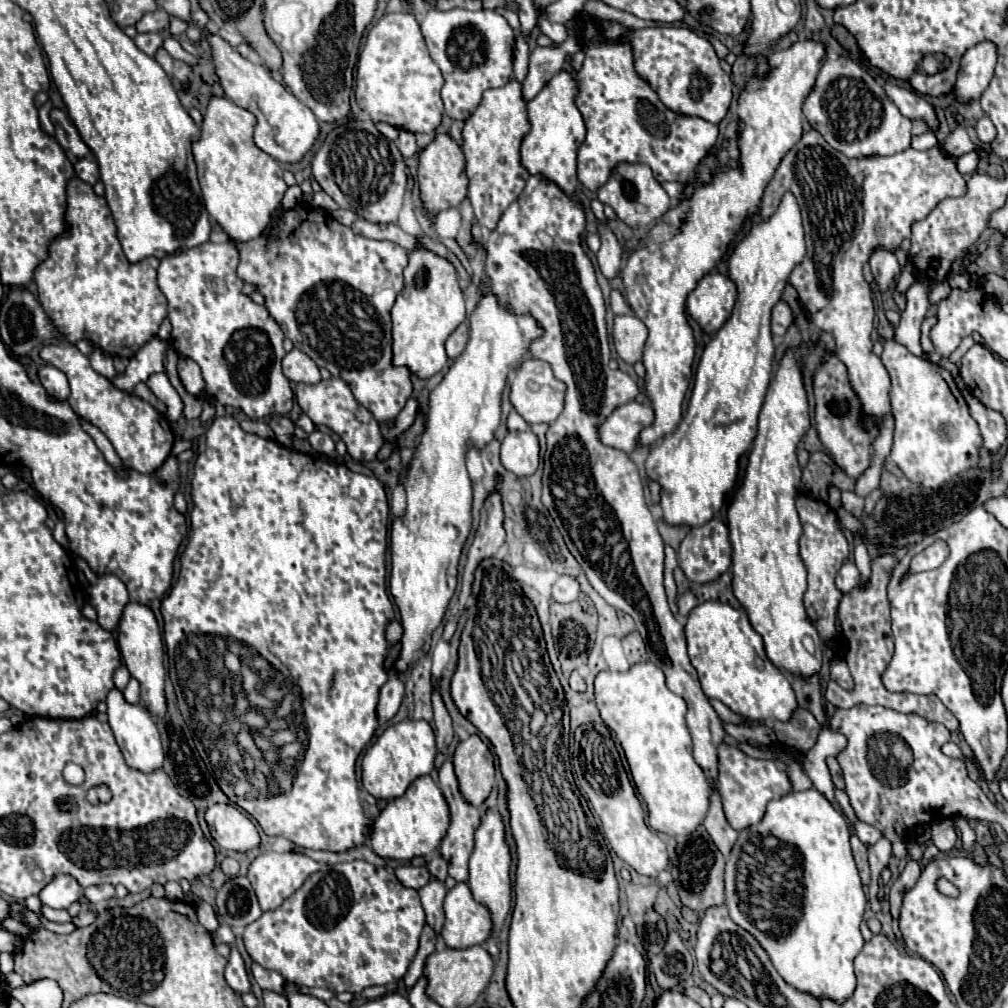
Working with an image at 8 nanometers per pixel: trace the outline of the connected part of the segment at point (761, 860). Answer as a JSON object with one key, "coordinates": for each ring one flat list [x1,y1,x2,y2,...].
{"coordinates":[[814,788,772,800,760,824,738,834,730,858,726,860,725,904,730,918,750,932,786,984,798,992,808,992,818,1002,846,1002,856,990,854,956,864,940,860,922,864,920,866,896,850,850,850,832,844,816]]}

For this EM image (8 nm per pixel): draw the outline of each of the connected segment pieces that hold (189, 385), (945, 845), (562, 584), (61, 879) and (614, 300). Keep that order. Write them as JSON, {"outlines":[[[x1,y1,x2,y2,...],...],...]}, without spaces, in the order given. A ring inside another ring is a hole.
{"outlines":[[[180,358,180,362,178,362,178,376,180,376,180,382,186,388,186,392,190,392,194,396,198,396,202,392,204,380,202,380,200,368,198,368,198,364,194,364,194,360]],[[950,818,932,824,932,842,936,844,938,850,942,850,942,852,952,850,954,844,956,844,956,838,958,838,956,836,956,826]],[[560,576,552,588,552,598,556,602,562,602,562,604,568,604,568,602,574,602,580,594,580,586,574,578,570,576]],[[56,876,40,892,40,900,54,910,66,910,72,902,80,900,80,886,72,876]],[[612,290,612,294,610,294,610,306,612,306,614,314,628,314,630,312,624,296,618,290]]]}

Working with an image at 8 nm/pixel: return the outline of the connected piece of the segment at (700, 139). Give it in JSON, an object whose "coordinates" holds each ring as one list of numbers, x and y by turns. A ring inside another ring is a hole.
{"coordinates":[[584,12,576,16,580,20,580,40,586,44,586,58,582,68,576,72,578,80,578,96,576,96,576,106,584,116,588,134,584,144,578,150,578,180,592,192,598,192,608,180,612,170,622,164,646,164,652,168,654,178,658,182,674,180,682,184,690,184,696,178,696,168,704,160,704,156,710,152,718,138,718,126,710,124,706,120,698,120,692,116,678,116,654,96,654,90,634,72,634,60,630,46,620,40,616,44,608,44,602,40,596,20,588,18]]}

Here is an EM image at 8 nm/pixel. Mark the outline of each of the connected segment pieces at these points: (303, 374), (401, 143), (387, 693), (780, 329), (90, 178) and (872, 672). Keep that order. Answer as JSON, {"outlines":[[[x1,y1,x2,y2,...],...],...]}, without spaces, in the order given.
{"outlines":[[[298,348,290,350,282,360,282,372,292,382,304,382,304,384,316,384,320,382,318,366]],[[402,130,402,132,400,132,400,136,398,136,398,140,396,140,396,144,398,144,398,148,400,148,400,152,402,152,402,156,404,156,404,158,410,158,410,156,414,156,414,154,418,152,416,138,414,138,414,134,412,134,412,132]],[[390,676,388,682,380,688,380,700,376,706,376,714,380,722,388,722,394,718,394,714,400,708,404,694,404,682,398,676]],[[778,302,772,308,772,334,782,336,788,330,790,324,792,324,792,312,790,312,788,304,786,302]],[[82,158,74,164,74,172,80,180,84,180,86,184,94,184,98,180,98,164,94,160,88,160,88,158]],[[878,554,876,558,872,558,870,580,866,584,858,584,856,588,852,588,850,592,846,592,842,596,840,606,838,606,838,620,842,626,842,634,848,642,846,662,848,662,854,682,856,682,856,688,852,692,843,690,836,695,839,693,838,686,833,684,833,680,830,680,827,683,826,692,823,694,824,700,836,708,851,708,860,702,862,704,880,704,880,706,886,706,886,708,892,708,898,712,918,714,930,722,944,724,950,732,958,732,960,724,958,724,956,716,936,696,920,696,920,694,912,694,912,692,890,692,882,684,882,674,888,668,892,654,894,654,894,638,890,632,890,600,888,600,888,592,886,592,886,584,890,582,894,568,896,568,894,554]]]}

